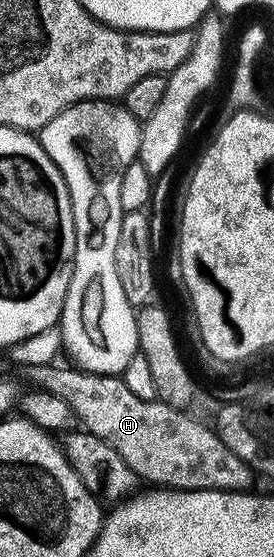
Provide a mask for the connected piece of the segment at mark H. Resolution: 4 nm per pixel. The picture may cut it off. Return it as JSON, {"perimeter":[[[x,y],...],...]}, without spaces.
{"perimeter":[[[31,364],[25,367],[24,374],[31,387],[52,392],[52,396],[60,396],[68,408],[72,408],[75,419],[81,429],[92,436],[104,440],[104,444],[112,444],[120,456],[124,456],[124,464],[132,468],[132,472],[154,488],[168,490],[232,490],[246,492],[254,482],[255,471],[251,463],[245,462],[236,452],[229,450],[218,439],[217,433],[209,425],[204,426],[194,418],[189,418],[187,411],[177,410],[159,400],[140,400],[128,389],[128,384],[117,374],[90,374],[86,370],[71,368],[69,365]]]}

